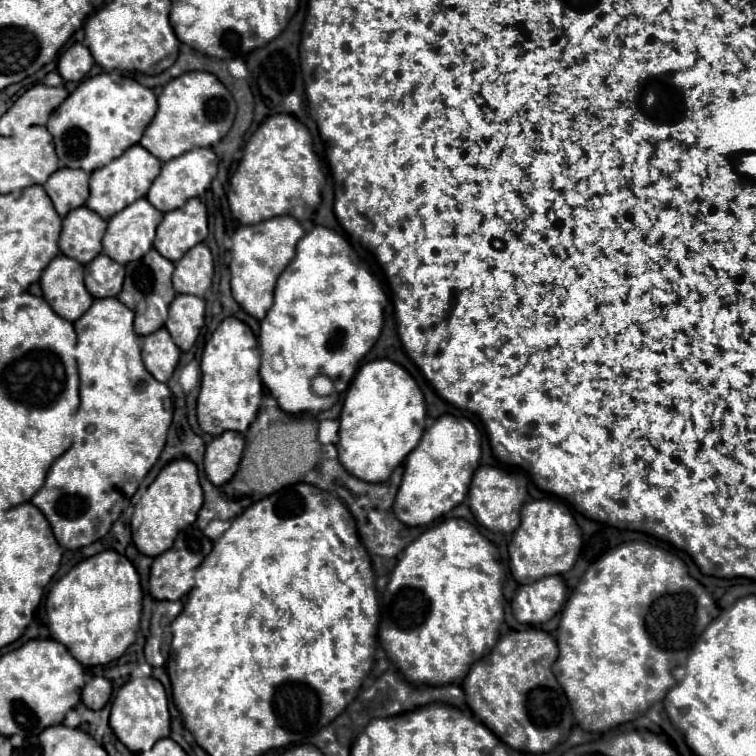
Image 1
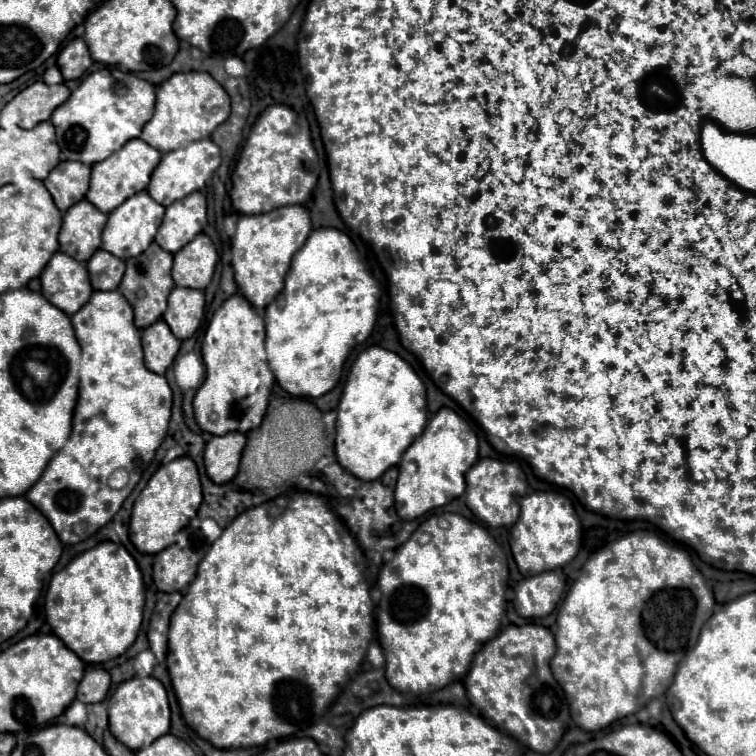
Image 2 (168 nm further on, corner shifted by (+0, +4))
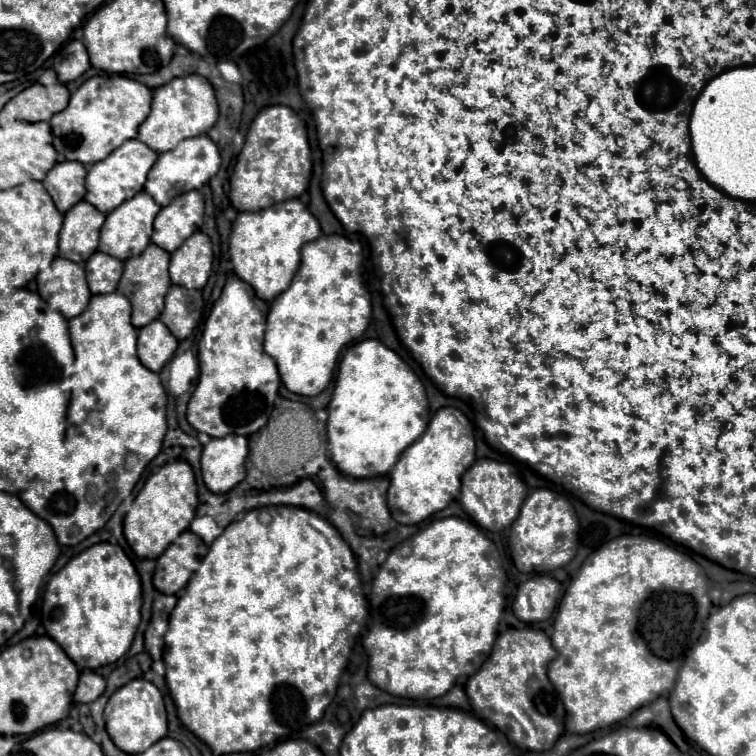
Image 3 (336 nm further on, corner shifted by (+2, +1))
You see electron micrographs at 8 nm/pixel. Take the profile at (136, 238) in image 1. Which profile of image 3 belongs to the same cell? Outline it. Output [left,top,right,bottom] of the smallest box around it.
[100,192,160,260]

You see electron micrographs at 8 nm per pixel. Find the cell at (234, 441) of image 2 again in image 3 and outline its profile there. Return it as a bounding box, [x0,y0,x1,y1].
[202,434,248,494]

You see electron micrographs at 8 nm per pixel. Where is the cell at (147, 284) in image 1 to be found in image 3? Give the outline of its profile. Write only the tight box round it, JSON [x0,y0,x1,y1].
[118,244,170,328]

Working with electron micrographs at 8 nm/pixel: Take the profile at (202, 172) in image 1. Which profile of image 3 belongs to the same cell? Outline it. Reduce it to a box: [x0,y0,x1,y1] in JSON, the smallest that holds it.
[144,136,220,206]

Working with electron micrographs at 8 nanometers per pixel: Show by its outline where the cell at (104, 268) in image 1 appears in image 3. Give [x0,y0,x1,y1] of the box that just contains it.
[86,252,122,294]

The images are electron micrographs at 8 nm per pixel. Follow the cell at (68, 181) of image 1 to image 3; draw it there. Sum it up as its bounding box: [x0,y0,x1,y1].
[42,162,86,214]

